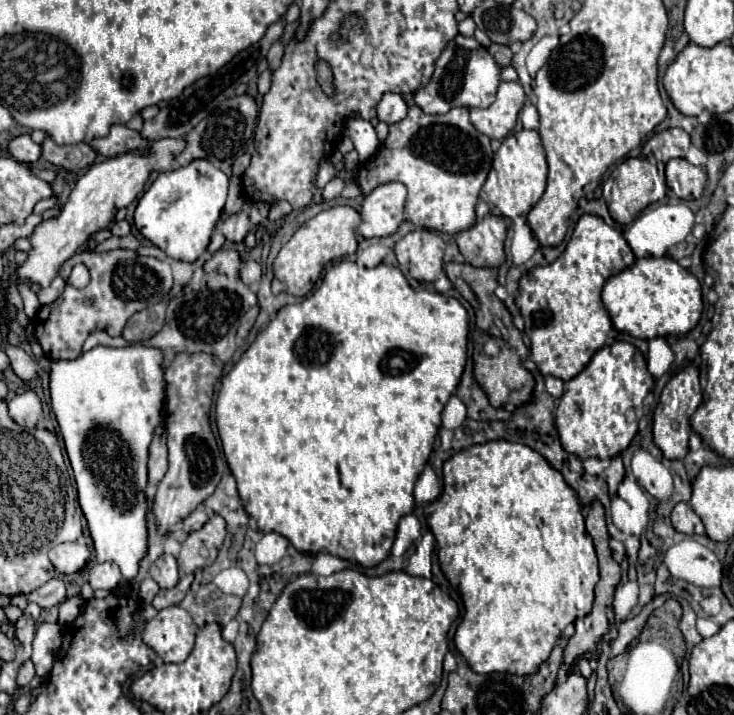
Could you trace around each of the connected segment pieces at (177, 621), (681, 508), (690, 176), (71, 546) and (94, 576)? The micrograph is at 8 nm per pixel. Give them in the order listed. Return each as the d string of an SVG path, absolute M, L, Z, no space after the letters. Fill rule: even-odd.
M170 605L146 623L142 639L164 659L164 663L182 663L194 647L196 631L198 627L188 611L180 605Z
M676 503L672 509L672 525L676 527L676 531L680 533L704 533L704 525L702 519L692 511L692 507L688 503Z
M670 159L666 163L666 185L680 199L700 199L706 187L706 169L696 167L686 159Z
M72 541L72 543L60 543L54 549L50 549L50 561L56 567L58 573L76 573L86 567L90 559L90 549L86 543Z
M98 563L90 569L90 577L88 577L92 589L106 589L106 591L114 591L118 587L120 579L120 569L116 567L116 563Z

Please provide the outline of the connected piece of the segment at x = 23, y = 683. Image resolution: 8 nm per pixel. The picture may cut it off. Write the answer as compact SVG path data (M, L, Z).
M26 661L22 667L20 667L20 671L18 671L18 685L20 687L28 687L30 685L30 681L34 679L34 675L36 675L36 671L34 671L34 665L32 665L32 661Z

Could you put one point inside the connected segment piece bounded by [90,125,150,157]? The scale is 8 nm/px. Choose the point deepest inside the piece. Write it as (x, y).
(120, 140)

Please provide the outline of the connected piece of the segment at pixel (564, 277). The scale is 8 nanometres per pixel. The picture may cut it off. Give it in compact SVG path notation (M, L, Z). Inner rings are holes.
M582 215L564 253L554 263L536 267L522 277L516 305L530 337L530 359L542 375L568 381L586 367L598 349L614 341L616 331L600 293L608 277L630 267L634 261L636 257L620 231L596 215Z

